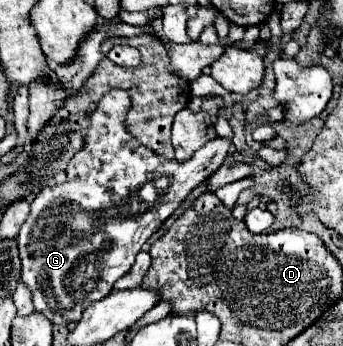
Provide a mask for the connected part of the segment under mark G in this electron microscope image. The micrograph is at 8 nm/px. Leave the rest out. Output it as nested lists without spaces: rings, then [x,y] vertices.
[[[110,90],[92,114],[92,122],[86,134],[84,148],[70,160],[66,174],[68,180],[62,186],[44,186],[32,200],[32,212],[26,218],[18,234],[18,252],[22,260],[22,278],[30,286],[34,298],[34,310],[42,312],[54,324],[78,322],[82,310],[110,294],[112,284],[124,276],[134,264],[142,244],[160,228],[160,224],[180,206],[188,192],[216,172],[228,150],[230,140],[216,136],[206,142],[188,162],[166,160],[152,150],[140,146],[124,128],[124,116],[130,108],[128,94],[124,90]]]

